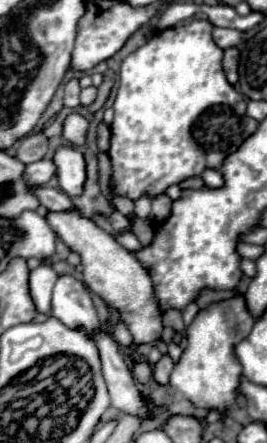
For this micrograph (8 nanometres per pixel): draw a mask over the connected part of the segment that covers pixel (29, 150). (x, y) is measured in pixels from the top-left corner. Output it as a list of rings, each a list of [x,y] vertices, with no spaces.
[[[34,133],[34,135],[26,137],[20,143],[20,147],[16,151],[16,157],[18,157],[18,161],[22,161],[22,163],[28,165],[28,163],[40,161],[46,155],[46,151],[48,151],[48,139],[46,139],[46,135],[44,133]]]

